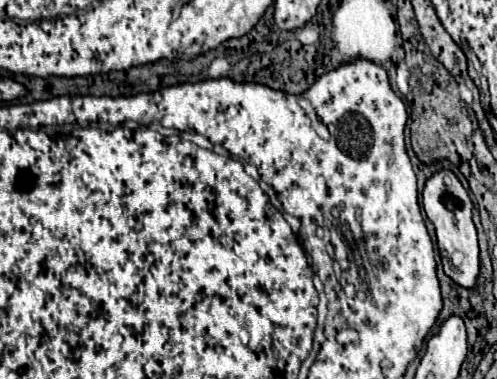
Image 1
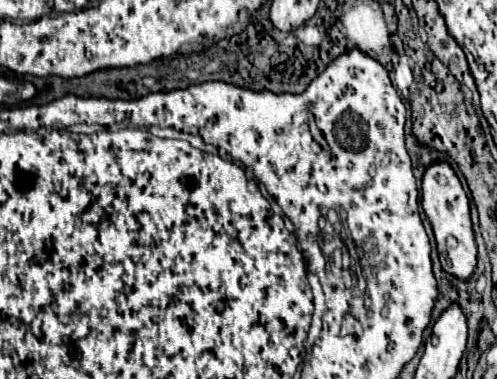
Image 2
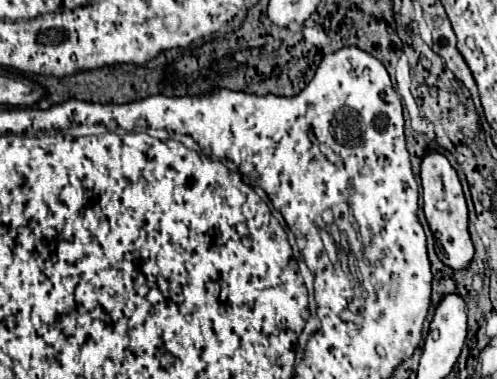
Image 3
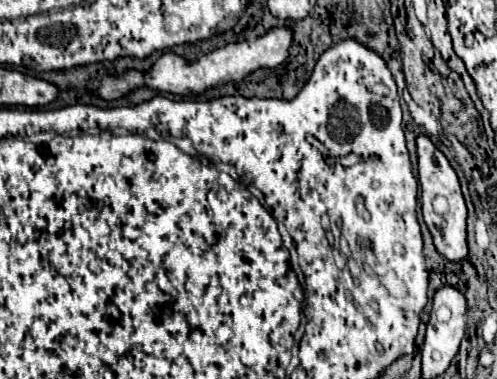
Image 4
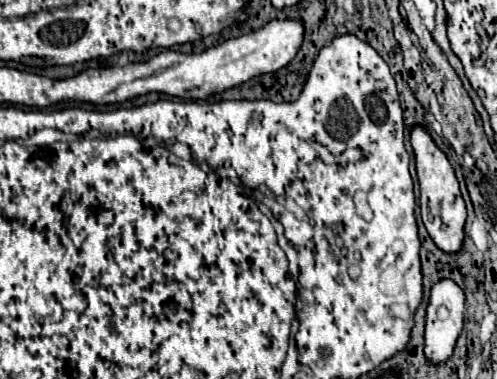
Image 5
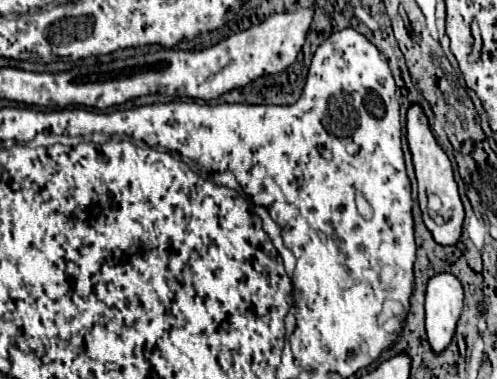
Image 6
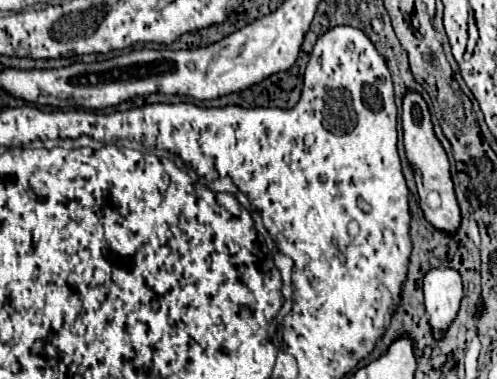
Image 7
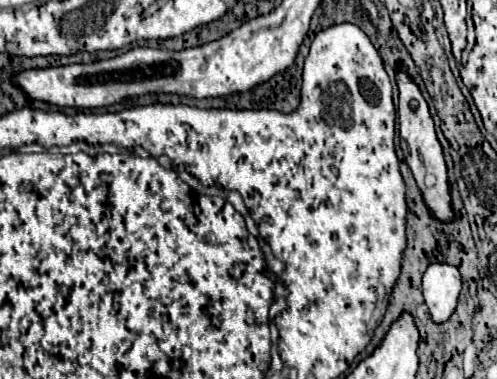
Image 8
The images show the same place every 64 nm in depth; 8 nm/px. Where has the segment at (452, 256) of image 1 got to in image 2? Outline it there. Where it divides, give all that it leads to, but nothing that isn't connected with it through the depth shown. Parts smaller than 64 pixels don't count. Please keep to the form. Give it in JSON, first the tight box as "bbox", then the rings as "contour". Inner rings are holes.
{"bbox":[422,160,476,280],"contour":[[[438,160],[426,168],[422,176],[422,208],[432,224],[442,268],[456,278],[468,280],[476,268],[476,242],[470,222],[470,200],[448,162]]]}

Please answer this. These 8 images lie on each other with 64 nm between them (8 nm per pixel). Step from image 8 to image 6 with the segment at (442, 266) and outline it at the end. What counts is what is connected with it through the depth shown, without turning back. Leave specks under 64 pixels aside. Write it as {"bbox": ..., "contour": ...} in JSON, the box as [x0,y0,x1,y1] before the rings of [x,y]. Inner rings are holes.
{"bbox":[426,272,462,352],"contour":[[[452,272],[434,274],[426,286],[426,334],[432,350],[442,352],[462,312],[462,284]]]}

